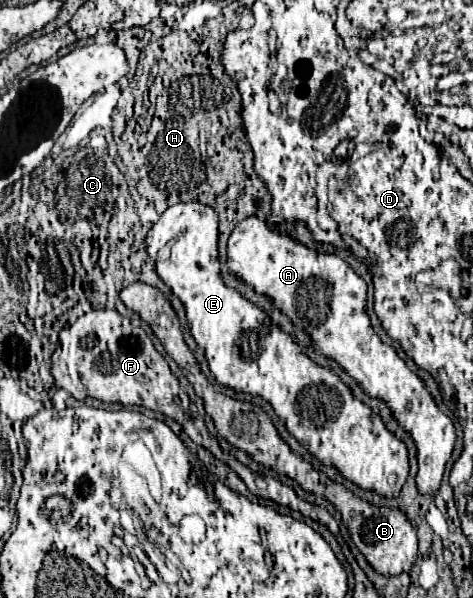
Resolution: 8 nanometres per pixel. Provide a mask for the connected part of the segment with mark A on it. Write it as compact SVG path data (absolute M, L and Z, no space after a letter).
M256 215L246 217L232 231L228 239L228 269L256 293L272 297L274 305L280 307L294 325L310 333L316 349L338 361L344 371L360 383L364 393L380 397L390 405L394 417L412 435L418 447L420 469L416 485L420 493L434 493L440 487L446 461L454 451L456 429L452 419L436 407L426 383L410 371L394 347L384 343L374 331L366 313L368 283L342 257L306 247Z

